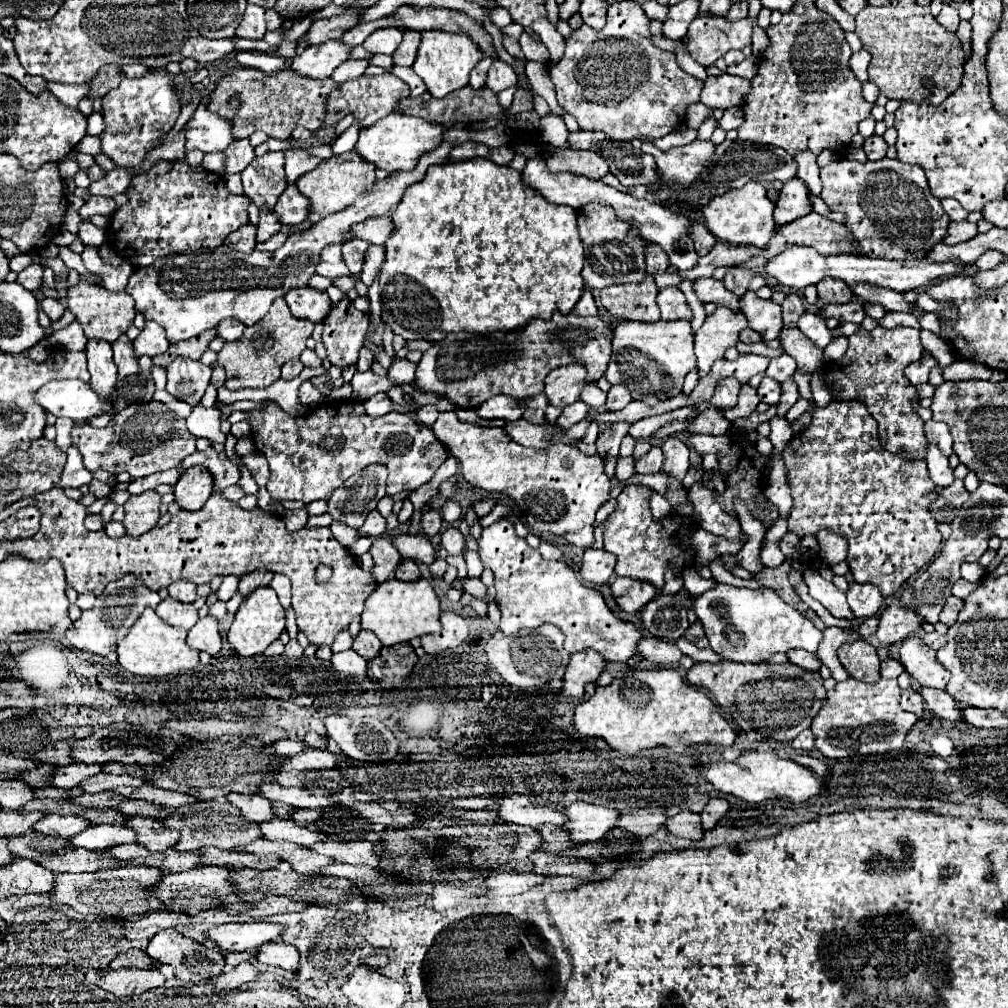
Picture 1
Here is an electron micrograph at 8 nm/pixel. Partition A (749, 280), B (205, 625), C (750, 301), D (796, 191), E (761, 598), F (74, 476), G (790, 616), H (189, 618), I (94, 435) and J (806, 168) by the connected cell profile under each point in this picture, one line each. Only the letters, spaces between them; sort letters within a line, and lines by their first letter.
A
B
C
D
E G
F
H
I
J

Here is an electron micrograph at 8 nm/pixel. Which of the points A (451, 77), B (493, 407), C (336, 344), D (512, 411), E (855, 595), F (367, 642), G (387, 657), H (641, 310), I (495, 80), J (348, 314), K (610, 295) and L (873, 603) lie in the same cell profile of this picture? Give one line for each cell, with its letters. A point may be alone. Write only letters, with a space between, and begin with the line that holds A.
A
B D
C J
E L
F
G
H K
I

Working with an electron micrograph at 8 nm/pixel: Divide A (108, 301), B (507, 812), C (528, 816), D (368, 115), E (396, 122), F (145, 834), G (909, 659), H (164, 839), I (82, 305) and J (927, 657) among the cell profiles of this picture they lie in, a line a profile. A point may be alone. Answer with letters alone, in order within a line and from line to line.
A I
B C
D
E
F H
G J

